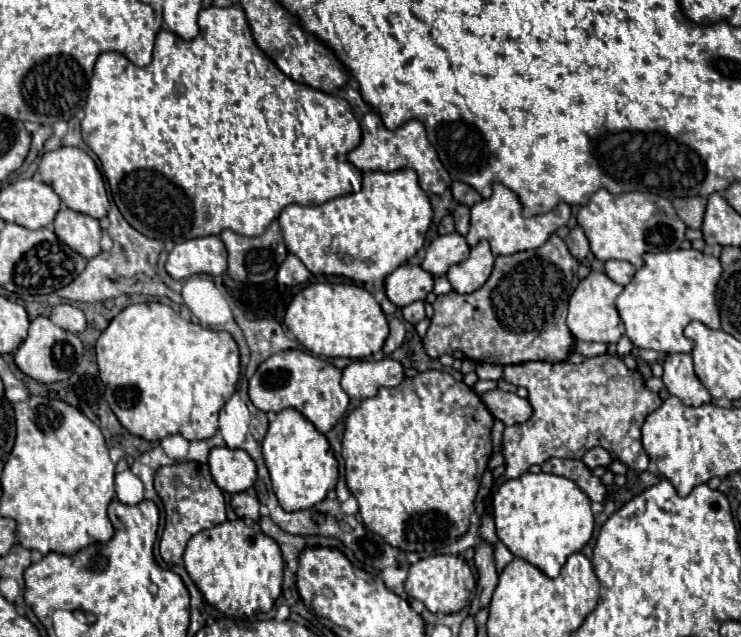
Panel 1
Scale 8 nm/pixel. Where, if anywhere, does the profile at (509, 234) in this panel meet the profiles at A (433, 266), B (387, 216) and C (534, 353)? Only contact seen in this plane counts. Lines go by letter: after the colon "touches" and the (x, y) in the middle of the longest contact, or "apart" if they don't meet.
A: touches (466, 242)
B: apart
C: touches (526, 250)

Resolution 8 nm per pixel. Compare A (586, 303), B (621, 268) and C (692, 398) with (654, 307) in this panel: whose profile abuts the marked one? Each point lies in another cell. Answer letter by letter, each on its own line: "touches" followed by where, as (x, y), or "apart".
A: touches (618, 312)
B: touches (631, 278)
C: touches (679, 353)

